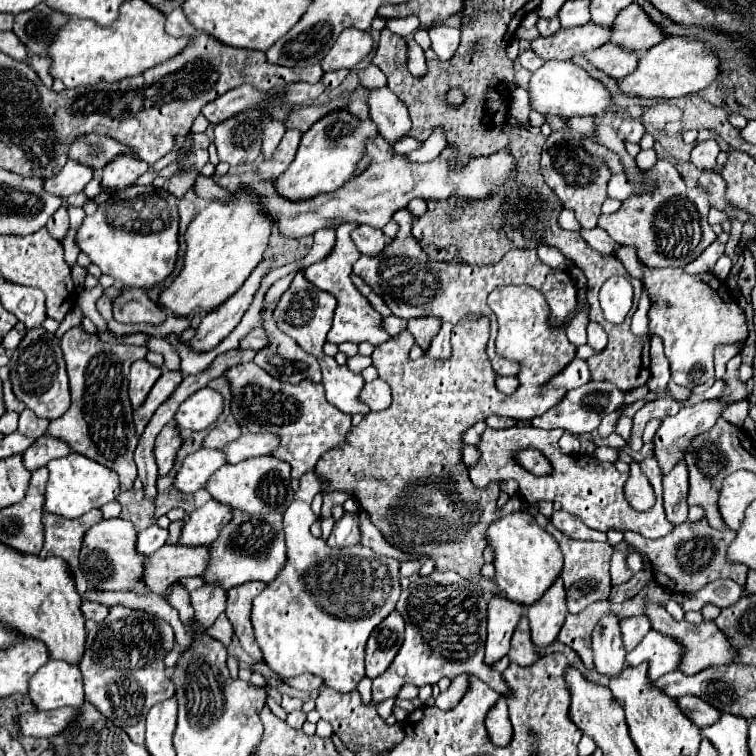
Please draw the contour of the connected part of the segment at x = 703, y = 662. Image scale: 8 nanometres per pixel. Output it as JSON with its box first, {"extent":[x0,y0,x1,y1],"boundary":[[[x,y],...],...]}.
{"extent":[647,603,735,675],"boundary":[[[647,603],[647,617],[649,617],[655,631],[677,639],[685,647],[685,655],[681,657],[677,669],[687,675],[695,675],[707,667],[713,667],[713,665],[727,665],[735,655],[731,651],[727,637],[717,629],[717,625],[713,621],[703,621],[701,625],[691,625],[687,621],[675,621],[669,617],[669,613],[661,605],[655,605],[655,603]]]}

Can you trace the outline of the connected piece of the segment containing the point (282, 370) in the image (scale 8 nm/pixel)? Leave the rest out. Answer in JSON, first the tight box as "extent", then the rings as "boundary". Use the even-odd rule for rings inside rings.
{"extent":[255,301,321,383],"boundary":[[[275,301],[267,307],[263,307],[263,329],[267,333],[269,343],[257,351],[255,363],[265,369],[269,375],[289,381],[289,383],[301,383],[303,379],[309,379],[311,383],[321,381],[321,367],[315,357],[305,353],[291,337],[281,333],[273,319]]]}

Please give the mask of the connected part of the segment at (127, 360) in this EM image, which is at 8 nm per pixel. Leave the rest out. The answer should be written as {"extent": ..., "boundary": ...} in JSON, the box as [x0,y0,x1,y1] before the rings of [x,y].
{"extent":[45,327,147,491],"boundary":[[[71,327],[61,337],[61,349],[71,383],[71,407],[63,417],[49,423],[45,435],[63,439],[73,453],[85,455],[113,469],[119,477],[121,491],[129,491],[133,489],[133,481],[137,477],[137,467],[133,461],[137,437],[127,383],[131,363],[143,359],[147,349],[103,343],[99,337],[85,333],[83,327]]]}

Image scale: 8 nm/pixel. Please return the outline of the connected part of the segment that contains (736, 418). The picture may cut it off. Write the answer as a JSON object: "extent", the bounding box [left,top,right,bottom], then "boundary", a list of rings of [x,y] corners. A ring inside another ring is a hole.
{"extent":[722,400,748,428],"boundary":[[[743,400],[725,406],[722,416],[731,424],[741,428],[744,424],[746,416],[748,415],[748,411],[748,400]]]}

